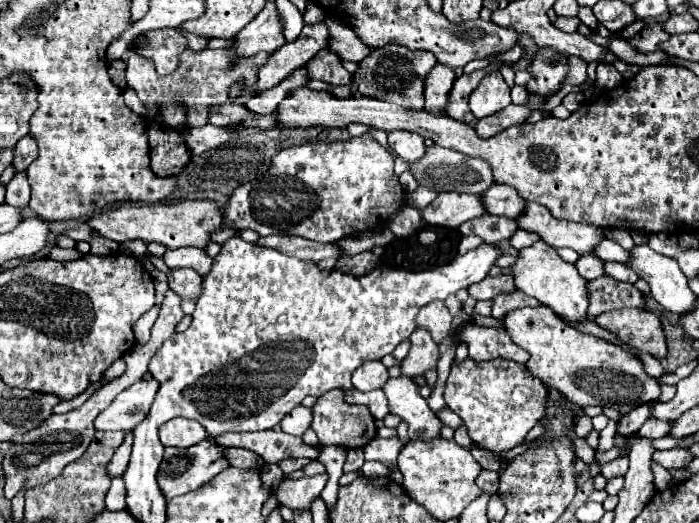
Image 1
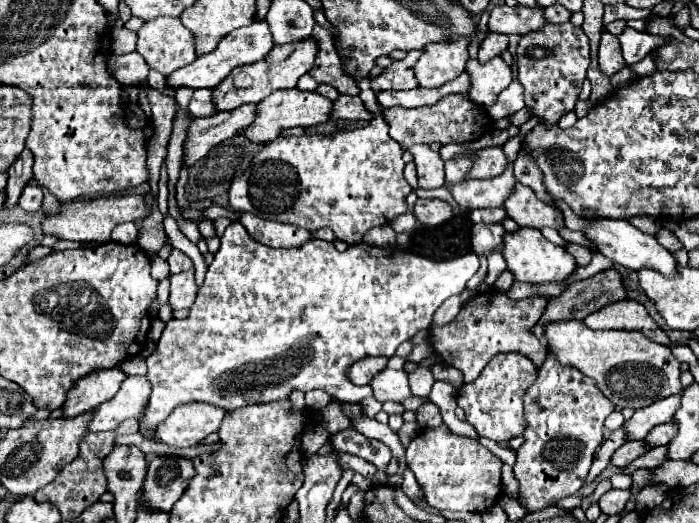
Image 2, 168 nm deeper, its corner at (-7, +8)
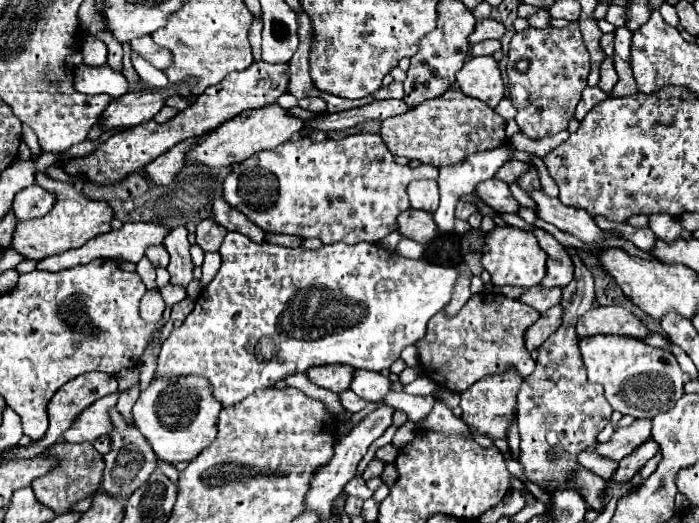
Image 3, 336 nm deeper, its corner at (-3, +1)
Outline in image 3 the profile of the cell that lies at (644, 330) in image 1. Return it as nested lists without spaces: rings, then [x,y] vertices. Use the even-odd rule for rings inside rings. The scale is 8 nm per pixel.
[[[609,305],[609,307],[593,307],[585,315],[577,319],[577,337],[585,339],[597,333],[615,333],[643,339],[649,329],[625,307]]]

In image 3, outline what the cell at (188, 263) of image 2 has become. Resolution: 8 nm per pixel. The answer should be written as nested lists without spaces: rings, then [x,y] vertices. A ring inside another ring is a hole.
[[[153,245],[145,251],[145,257],[153,263],[153,267],[167,267],[169,263],[169,255],[167,249],[163,245]]]

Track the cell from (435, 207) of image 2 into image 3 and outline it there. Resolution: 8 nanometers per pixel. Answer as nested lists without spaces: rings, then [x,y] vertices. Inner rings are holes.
[[[407,209],[397,217],[397,229],[403,237],[415,241],[415,243],[429,243],[435,237],[437,225],[433,221],[433,215],[417,209]]]

